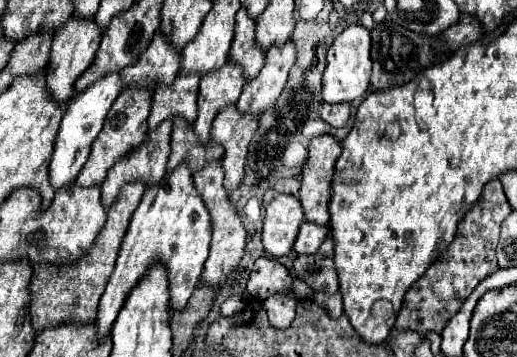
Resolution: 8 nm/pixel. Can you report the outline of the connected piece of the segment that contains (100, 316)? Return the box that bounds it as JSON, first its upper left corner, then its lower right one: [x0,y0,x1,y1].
[97,163,213,339]

